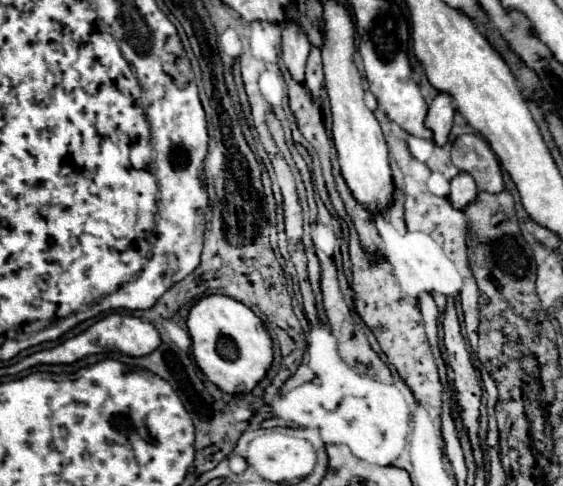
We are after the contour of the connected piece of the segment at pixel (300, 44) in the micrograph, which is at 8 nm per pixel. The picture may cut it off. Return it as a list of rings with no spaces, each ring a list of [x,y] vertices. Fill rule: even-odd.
[[[288,24],[282,32],[282,62],[286,64],[294,82],[304,84],[304,70],[306,60],[310,54],[310,42],[306,34],[298,34],[294,24]]]

